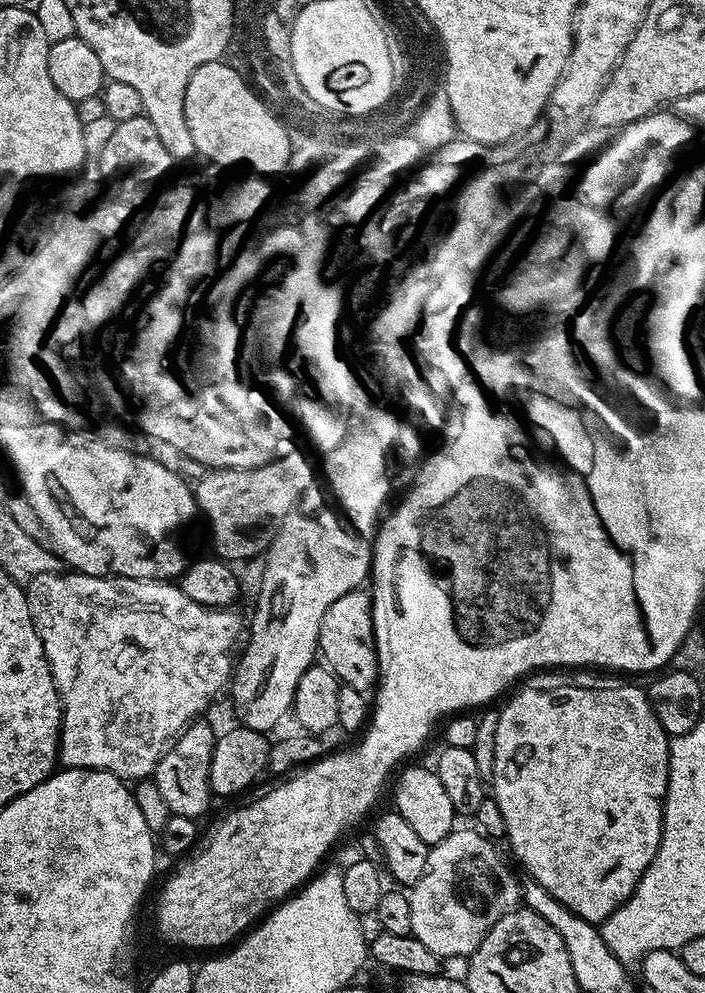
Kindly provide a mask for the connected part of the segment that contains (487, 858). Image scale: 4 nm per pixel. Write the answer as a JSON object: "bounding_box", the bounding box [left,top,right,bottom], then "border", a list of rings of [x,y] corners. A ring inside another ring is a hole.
{"bounding_box":[410,826,521,958],"border":[[[472,826],[457,827],[446,838],[442,838],[442,842],[429,847],[426,870],[418,883],[410,888],[410,926],[412,935],[434,955],[441,958],[471,957],[482,938],[486,938],[486,934],[494,926],[494,922],[498,922],[498,918],[513,911],[521,903],[521,881],[516,881],[511,866],[504,861],[503,854],[495,847],[499,848],[483,832]]]}

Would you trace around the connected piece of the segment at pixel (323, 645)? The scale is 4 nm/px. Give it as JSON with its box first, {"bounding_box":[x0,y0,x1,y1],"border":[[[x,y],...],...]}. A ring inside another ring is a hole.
{"bounding_box":[318,587,380,694],"border":[[[363,587],[350,590],[334,601],[326,614],[322,614],[318,630],[318,652],[323,663],[336,675],[341,685],[354,686],[354,690],[365,694],[371,693],[377,687],[380,663],[376,657],[371,591]]]}

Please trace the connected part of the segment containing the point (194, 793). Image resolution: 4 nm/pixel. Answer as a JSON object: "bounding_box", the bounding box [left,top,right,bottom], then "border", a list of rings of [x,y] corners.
{"bounding_box":[154,718,217,818],"border":[[[197,718],[185,726],[184,731],[164,749],[163,756],[156,763],[154,781],[156,792],[171,815],[200,818],[207,810],[208,803],[214,800],[213,790],[208,784],[208,774],[217,735],[217,729],[212,729],[204,718]]]}

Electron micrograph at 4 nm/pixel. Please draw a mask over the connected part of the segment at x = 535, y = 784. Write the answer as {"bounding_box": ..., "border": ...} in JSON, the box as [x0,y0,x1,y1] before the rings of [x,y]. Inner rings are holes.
{"bounding_box":[490,684,670,925],"border":[[[568,684],[565,688],[552,688],[549,692],[544,688],[528,688],[525,692],[518,693],[505,708],[501,707],[499,713],[498,730],[494,734],[494,766],[490,777],[490,796],[491,799],[498,802],[498,810],[502,810],[502,818],[506,822],[506,830],[504,831],[506,844],[512,847],[513,854],[520,859],[521,866],[528,871],[527,875],[531,879],[536,880],[550,895],[568,907],[574,914],[580,915],[582,919],[588,920],[591,924],[599,925],[606,918],[610,918],[610,914],[614,914],[614,910],[618,910],[620,904],[632,897],[642,874],[650,866],[650,862],[654,862],[654,854],[660,845],[660,836],[664,833],[664,795],[668,792],[668,746],[670,737],[658,722],[652,704],[648,701],[647,691],[643,687],[635,688],[632,684],[620,684],[617,688],[579,688],[576,684]]]}

